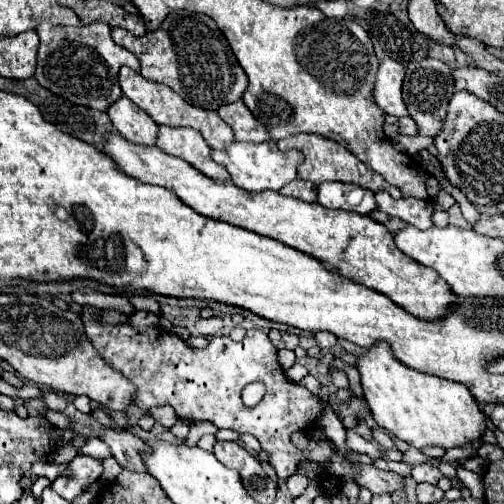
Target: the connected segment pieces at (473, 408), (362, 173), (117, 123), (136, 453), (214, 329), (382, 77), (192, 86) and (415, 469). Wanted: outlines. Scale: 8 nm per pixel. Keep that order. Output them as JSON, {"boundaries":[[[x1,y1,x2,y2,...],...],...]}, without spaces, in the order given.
{"boundaries":[[[384,342,372,346,356,360,362,374,364,398,376,424,396,438,412,444,414,448,440,446,444,450,474,444,482,438,486,430,486,416,466,386,406,368,392,356]],[[294,134,290,138,284,138,284,140,278,140,276,142,280,150,290,150,290,148,296,148,304,154,304,162,300,164,298,168,298,176,304,178,304,180,310,180,312,184,322,184,322,182,346,182,346,184,356,184,356,186,362,186,366,190,372,190,372,192,380,192,380,190,386,190,390,192,394,198,402,198,400,190,396,186,390,186,380,174,376,174,374,170,368,170,368,166,364,166,352,152,348,152,342,144,334,142,334,140,328,140,324,136,318,136,318,134]],[[128,98,116,100,112,108,108,108,110,120,120,136,124,136,128,142,140,144,140,146,154,146,158,138,158,124,146,114,140,112]],[[106,428,102,440,112,448,114,458,122,468,132,470,132,472,146,472,146,466,144,466,140,454,148,452,150,448,140,438,136,438,134,434,126,432,126,430,116,432,116,430]],[[218,316,208,318,208,320,200,318,200,320,198,320,198,324,196,324,196,330,198,330,202,336,208,336,208,338,216,336,220,328,222,328,222,318,218,318]],[[384,60,380,64,374,88,374,100,386,114,394,114,398,118,408,114,402,100,402,80,404,80,404,66,400,62]],[[186,10,172,12,166,18,166,30,160,28,156,32,148,32,146,36,132,36,130,32,114,28,112,38,118,46,126,48,140,60,140,74,146,80,166,84,188,104,198,108,218,110,224,104,240,100,248,86,248,78,236,56,230,52,224,34,216,22,204,14]],[[418,464,412,466,412,474,410,474,416,482,428,482,428,484,438,484,438,480,442,478,442,472,438,470,438,466,434,464]]]}

